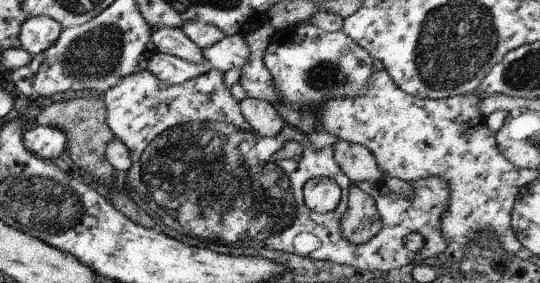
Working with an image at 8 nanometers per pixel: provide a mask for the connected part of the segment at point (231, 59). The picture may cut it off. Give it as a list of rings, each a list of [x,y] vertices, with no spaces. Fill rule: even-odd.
[[[226,35],[210,48],[203,48],[204,60],[218,72],[228,72],[232,68],[243,70],[250,58],[248,43],[243,35]]]

